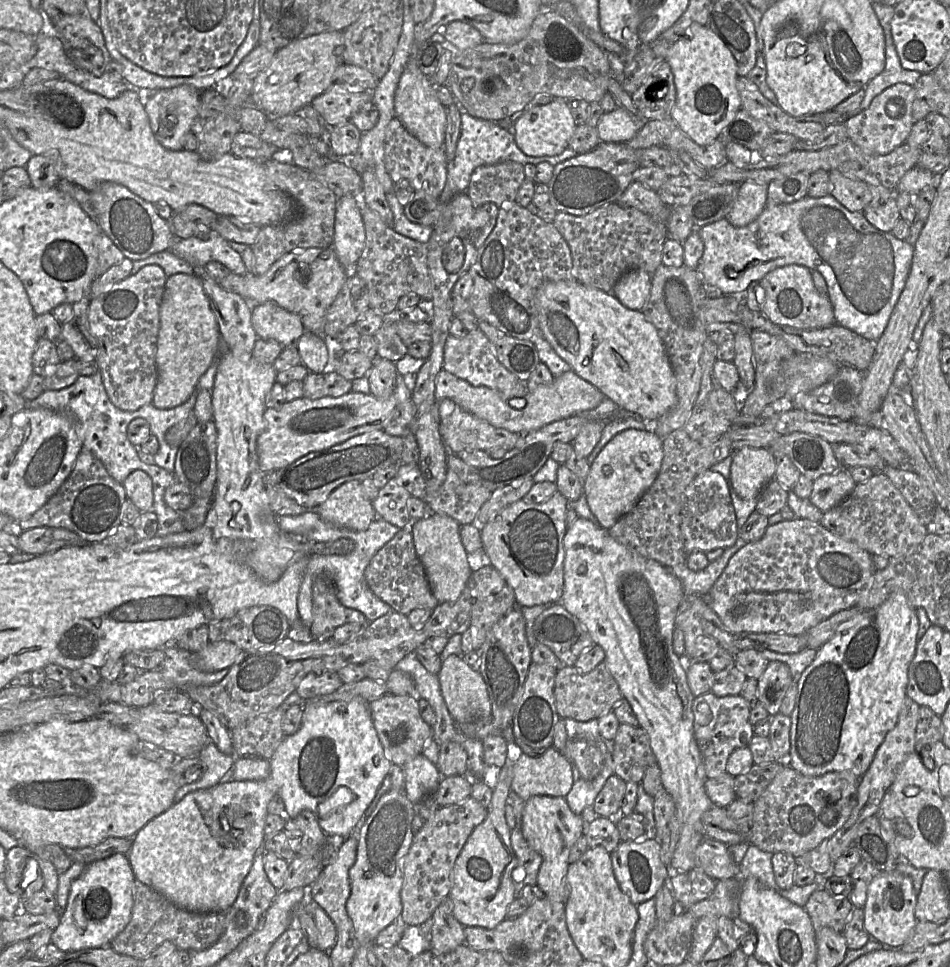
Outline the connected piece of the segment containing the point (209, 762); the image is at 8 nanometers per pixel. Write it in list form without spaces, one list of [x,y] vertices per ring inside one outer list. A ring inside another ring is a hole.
[[[212,740],[200,751],[199,757],[205,765],[204,774],[198,780],[180,787],[175,794],[175,803],[190,792],[217,785],[236,760],[233,754],[221,752]]]

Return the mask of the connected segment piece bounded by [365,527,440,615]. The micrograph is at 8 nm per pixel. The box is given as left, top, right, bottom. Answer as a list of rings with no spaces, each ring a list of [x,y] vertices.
[[[410,527],[399,531],[373,556],[365,569],[365,579],[371,591],[395,612],[408,615],[416,608],[433,611],[440,604],[430,589],[425,569],[417,556]]]

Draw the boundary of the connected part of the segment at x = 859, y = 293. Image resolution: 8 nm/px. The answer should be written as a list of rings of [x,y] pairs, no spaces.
[[[830,194],[820,198],[806,196],[796,202],[766,206],[757,219],[744,227],[735,227],[723,218],[698,231],[704,244],[698,270],[705,285],[717,288],[724,295],[745,294],[751,283],[760,282],[777,268],[801,265],[817,270],[826,281],[836,324],[873,343],[882,336],[904,289],[914,252],[914,247],[906,240],[899,240],[891,232],[875,228],[862,212],[849,211]]]

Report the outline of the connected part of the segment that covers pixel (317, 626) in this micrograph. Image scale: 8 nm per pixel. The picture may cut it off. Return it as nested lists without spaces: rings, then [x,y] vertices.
[[[327,575],[316,577],[312,587],[313,622],[310,631],[314,639],[331,639],[335,629],[345,623],[366,625],[365,615],[342,605],[334,581]]]

